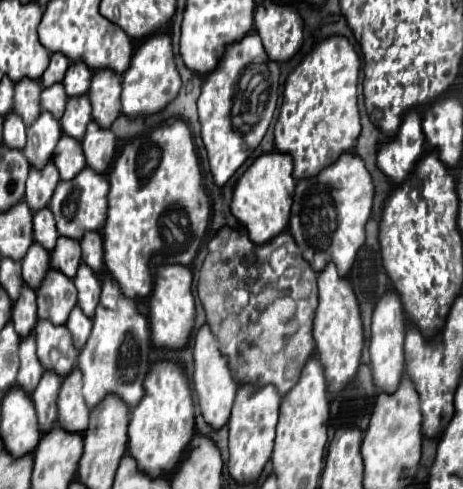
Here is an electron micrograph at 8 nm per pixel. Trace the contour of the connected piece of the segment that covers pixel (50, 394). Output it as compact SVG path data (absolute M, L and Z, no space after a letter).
M45 372L37 390L33 392L33 404L39 418L41 432L49 432L57 424L57 394L61 388L61 378L53 372Z

